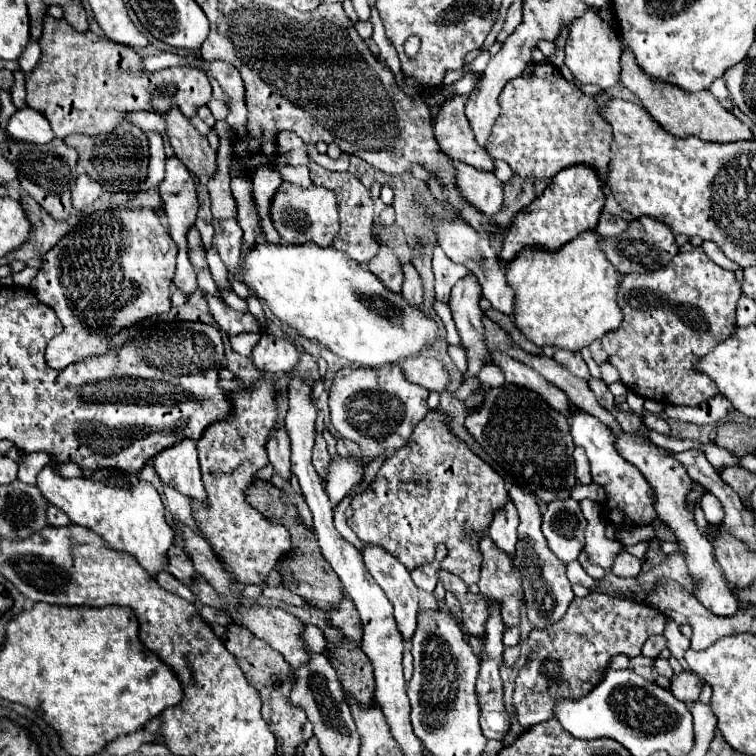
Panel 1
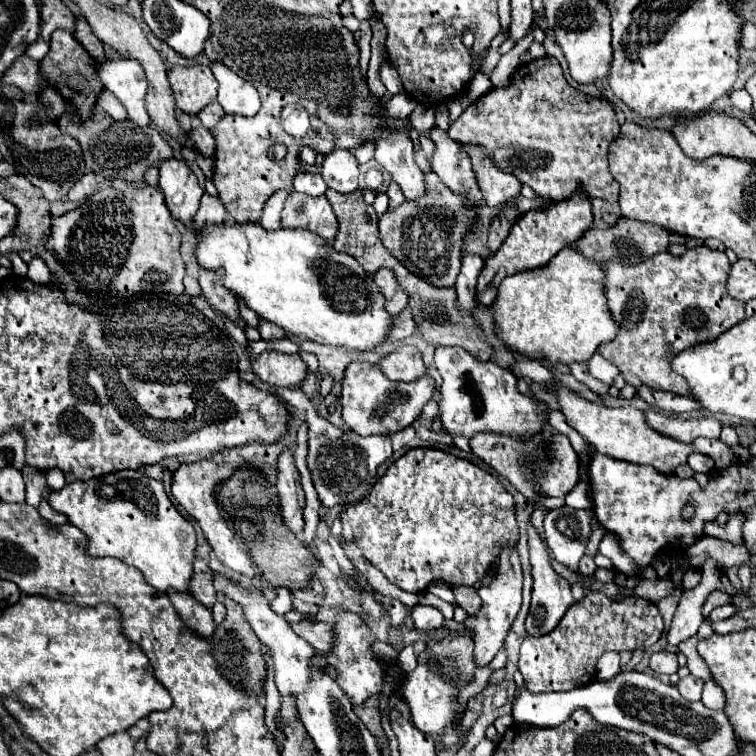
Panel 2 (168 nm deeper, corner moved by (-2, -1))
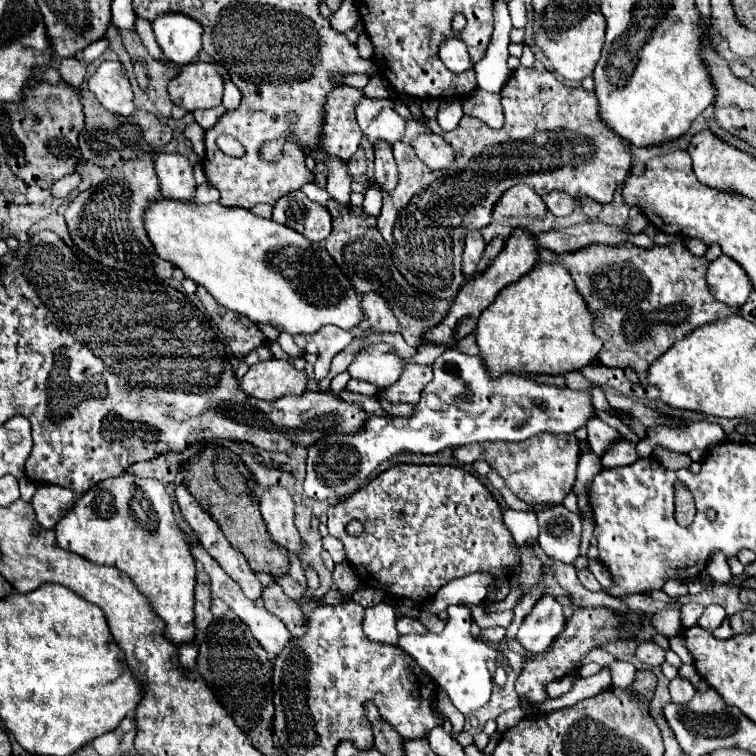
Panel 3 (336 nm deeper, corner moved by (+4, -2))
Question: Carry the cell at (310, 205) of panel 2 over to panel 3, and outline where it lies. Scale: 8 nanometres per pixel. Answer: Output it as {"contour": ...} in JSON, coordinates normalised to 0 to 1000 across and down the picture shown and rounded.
{"contour":[[[389,253],[386,258],[376,258],[376,263],[368,263],[360,290],[418,321],[429,319],[439,306],[434,276],[410,266],[399,253]]]}

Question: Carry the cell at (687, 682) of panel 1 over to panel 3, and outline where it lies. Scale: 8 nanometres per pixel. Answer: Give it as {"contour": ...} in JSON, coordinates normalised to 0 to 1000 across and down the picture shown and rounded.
{"contour":[[[892,896],[886,901],[886,919],[889,919],[889,930],[910,930],[918,922],[921,911],[915,909],[913,901]]]}

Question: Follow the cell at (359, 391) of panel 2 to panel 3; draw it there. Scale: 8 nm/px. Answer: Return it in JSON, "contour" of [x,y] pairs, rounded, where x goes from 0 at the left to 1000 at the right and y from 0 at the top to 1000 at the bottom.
{"contour":[[[534,483],[529,501],[503,520],[505,528],[519,533],[550,533],[556,517],[571,504],[571,485],[569,483]]]}

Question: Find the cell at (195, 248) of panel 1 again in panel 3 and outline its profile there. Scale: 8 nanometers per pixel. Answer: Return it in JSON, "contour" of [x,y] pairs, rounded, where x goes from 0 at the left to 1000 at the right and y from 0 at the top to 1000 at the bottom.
{"contour":[[[262,380],[259,390],[267,398],[267,403],[272,406],[280,425],[296,440],[310,472],[323,475],[333,462],[339,462],[341,456],[347,456],[352,451],[349,440],[341,435],[339,427],[333,427],[331,422],[323,422],[323,417],[312,417],[312,414],[302,411],[299,406],[291,406],[280,396],[280,390],[275,385],[270,385],[270,380]]]}

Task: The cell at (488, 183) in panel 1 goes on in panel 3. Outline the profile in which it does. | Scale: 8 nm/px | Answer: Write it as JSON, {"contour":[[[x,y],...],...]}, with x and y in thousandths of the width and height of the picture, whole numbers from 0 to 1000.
{"contour":[[[556,176],[545,189],[550,205],[571,224],[587,224],[601,216],[601,200],[598,194],[577,176]]]}

